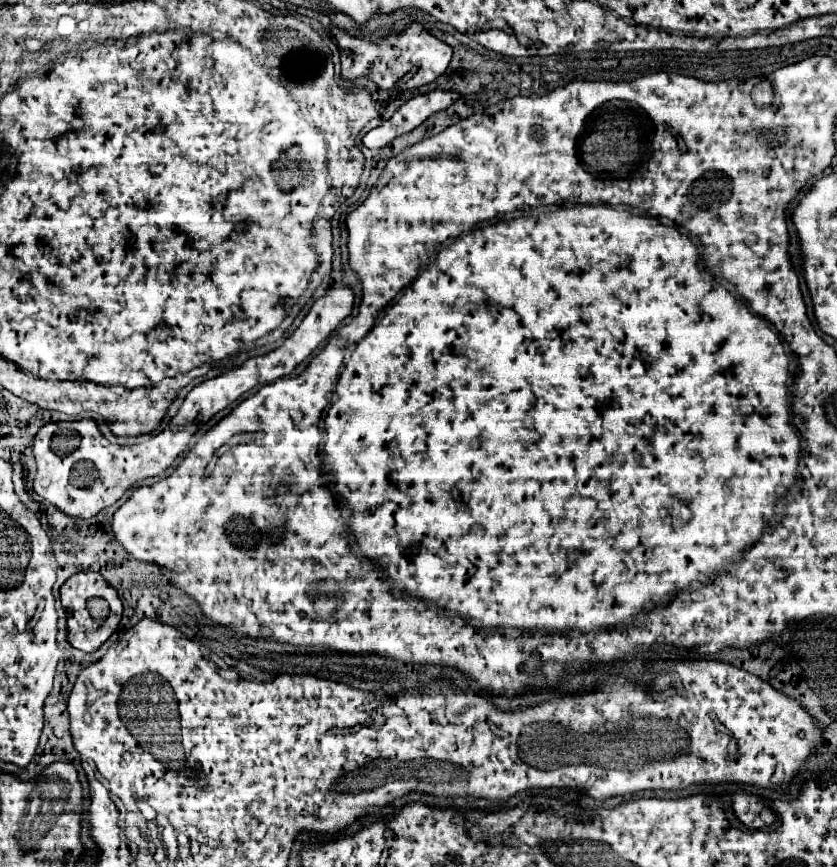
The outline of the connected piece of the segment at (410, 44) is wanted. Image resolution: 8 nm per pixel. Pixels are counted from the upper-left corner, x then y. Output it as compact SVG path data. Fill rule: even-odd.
M411 23L403 33L395 33L381 43L367 43L351 37L349 47L341 49L341 77L353 81L367 77L379 85L379 89L393 89L397 83L407 85L409 89L423 87L433 83L439 75L445 73L451 61L451 47L431 33L427 33L419 23Z

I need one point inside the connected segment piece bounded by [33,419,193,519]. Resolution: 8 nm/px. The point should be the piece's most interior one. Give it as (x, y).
(78, 470)

